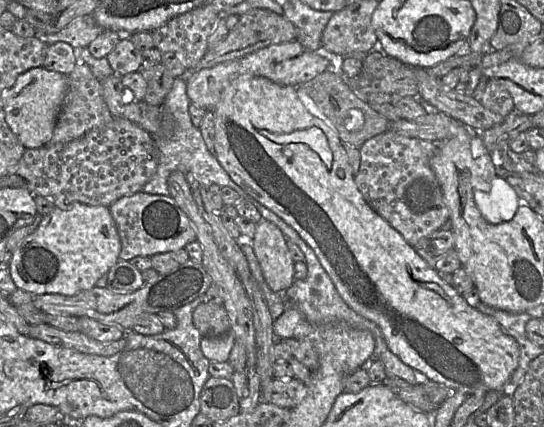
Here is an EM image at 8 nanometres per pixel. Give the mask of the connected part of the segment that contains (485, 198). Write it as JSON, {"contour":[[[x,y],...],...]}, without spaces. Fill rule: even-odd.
{"contour":[[[499,177],[491,181],[490,191],[475,190],[474,199],[480,214],[493,223],[511,220],[520,201],[514,189]]]}

